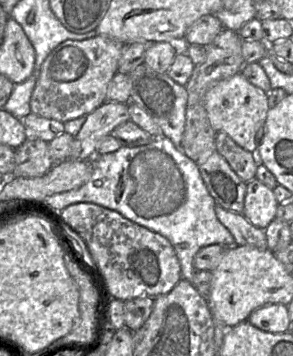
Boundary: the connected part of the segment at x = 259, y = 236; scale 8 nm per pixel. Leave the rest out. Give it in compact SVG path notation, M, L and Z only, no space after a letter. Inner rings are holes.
M217 203L215 212L219 221L234 236L237 245L251 245L259 249L267 248L265 230L254 226L243 213L226 210Z

